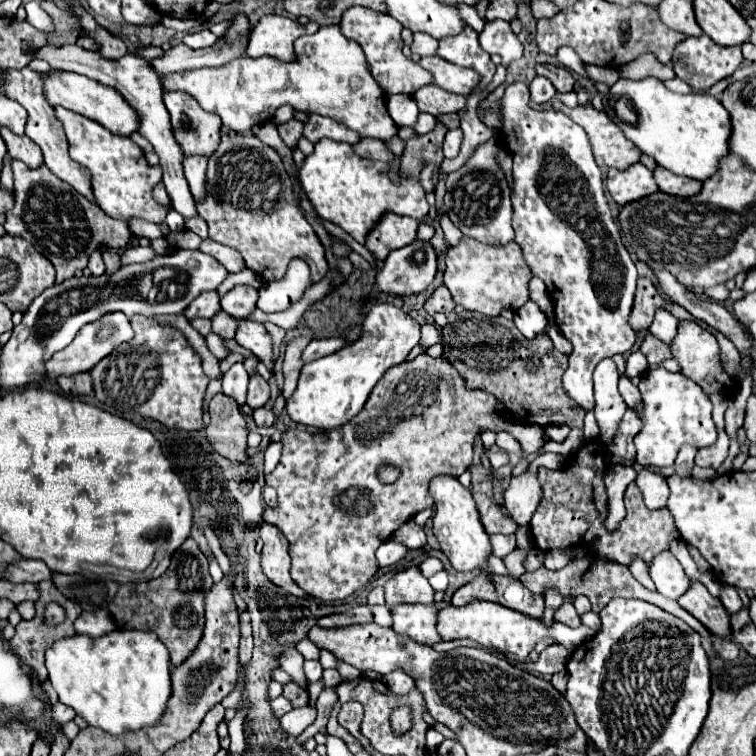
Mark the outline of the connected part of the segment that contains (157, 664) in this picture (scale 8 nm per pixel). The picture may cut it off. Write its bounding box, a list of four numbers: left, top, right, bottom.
[46,630,170,734]

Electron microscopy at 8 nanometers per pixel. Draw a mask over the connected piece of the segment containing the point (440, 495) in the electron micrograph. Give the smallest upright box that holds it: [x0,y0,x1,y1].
[428,476,492,572]

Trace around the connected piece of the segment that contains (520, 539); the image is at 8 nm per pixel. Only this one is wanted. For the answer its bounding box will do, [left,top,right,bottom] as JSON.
[516,526,534,550]

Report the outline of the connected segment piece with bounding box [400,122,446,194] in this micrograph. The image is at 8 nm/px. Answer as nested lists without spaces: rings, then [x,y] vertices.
[[[442,122],[436,124],[436,128],[424,136],[416,136],[406,142],[404,154],[402,154],[402,176],[414,176],[422,182],[424,192],[434,192],[434,186],[438,184],[438,168],[444,160],[442,154],[442,140],[446,134],[446,126]]]

